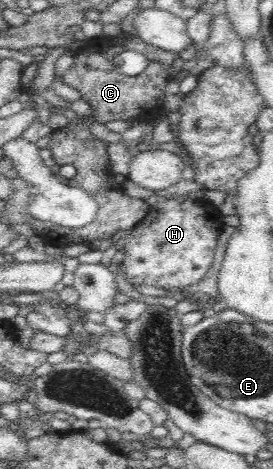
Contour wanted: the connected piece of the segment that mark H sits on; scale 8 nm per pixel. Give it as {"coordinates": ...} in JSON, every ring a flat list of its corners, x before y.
{"coordinates":[[202,195,159,198,127,238,122,263,131,286,187,288,201,282,214,262,221,234,226,227,223,218,218,208]]}

